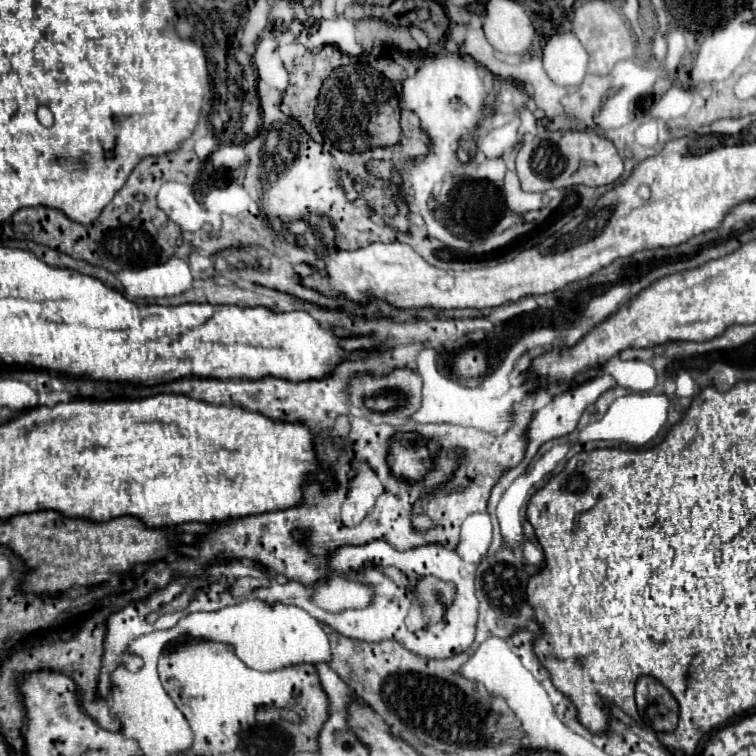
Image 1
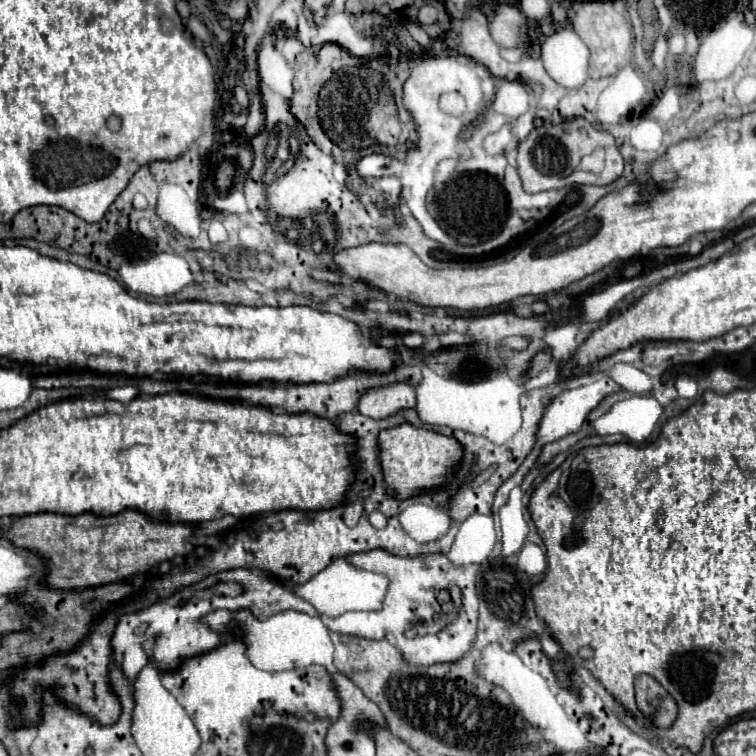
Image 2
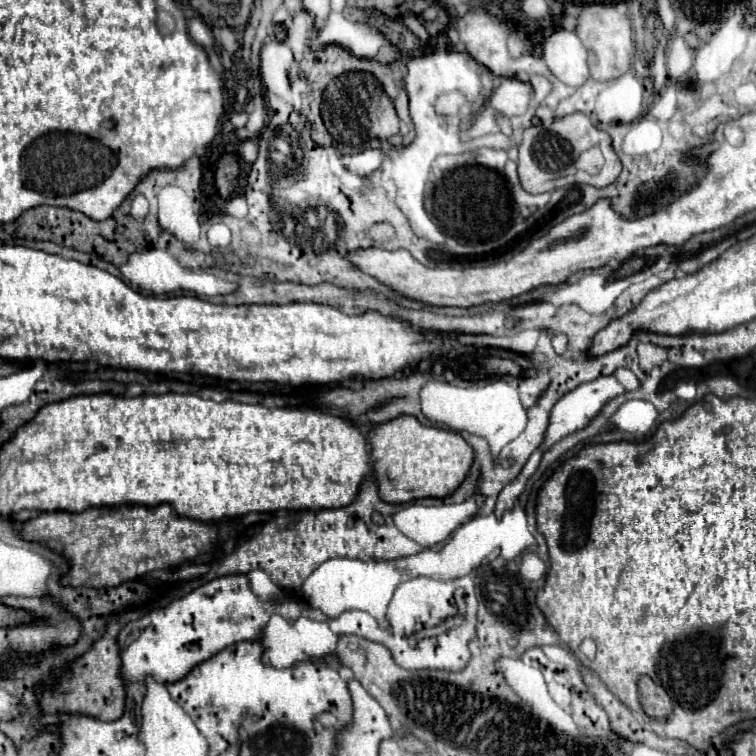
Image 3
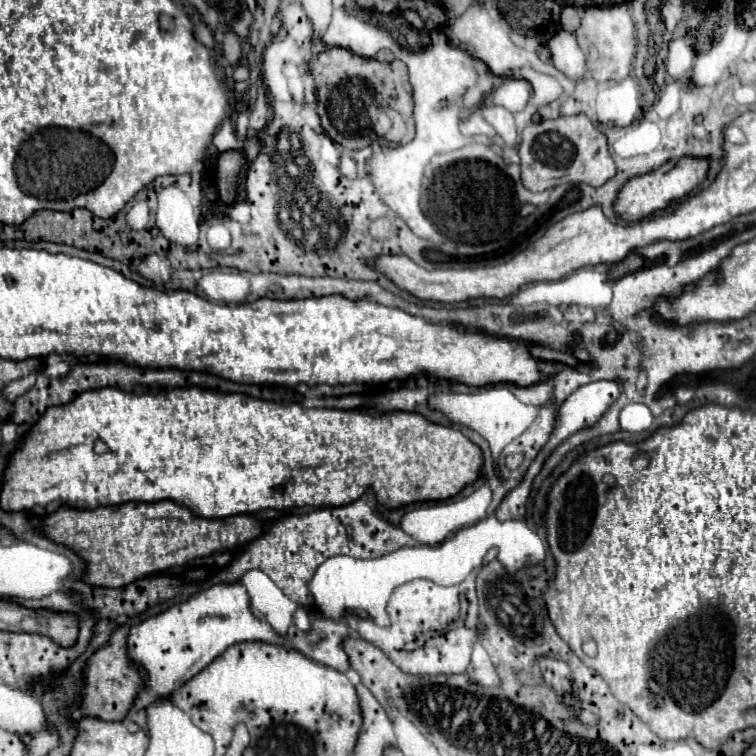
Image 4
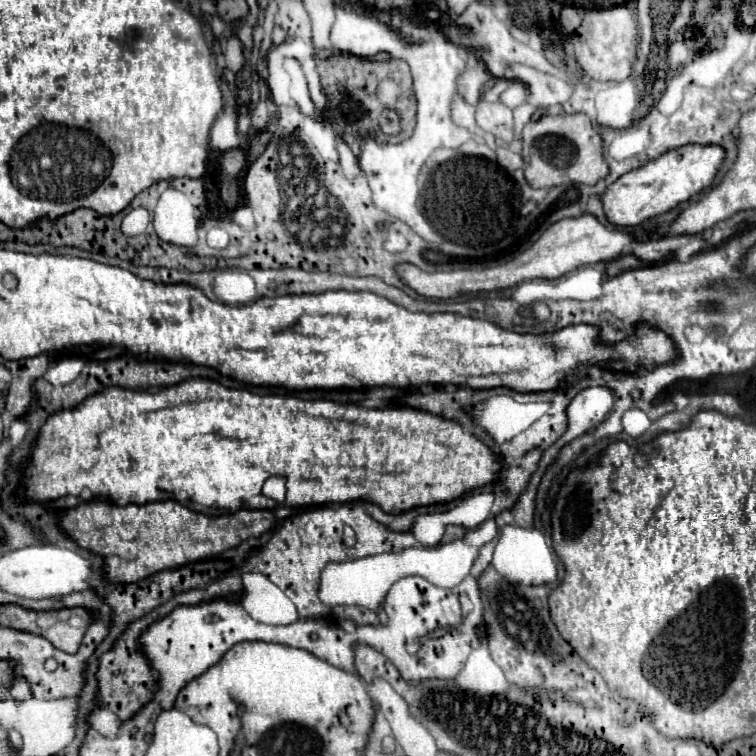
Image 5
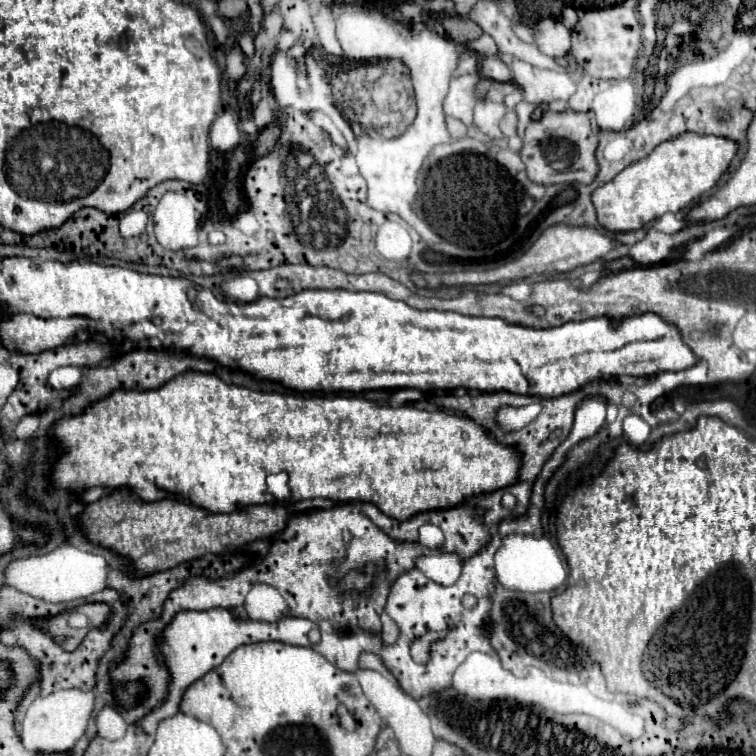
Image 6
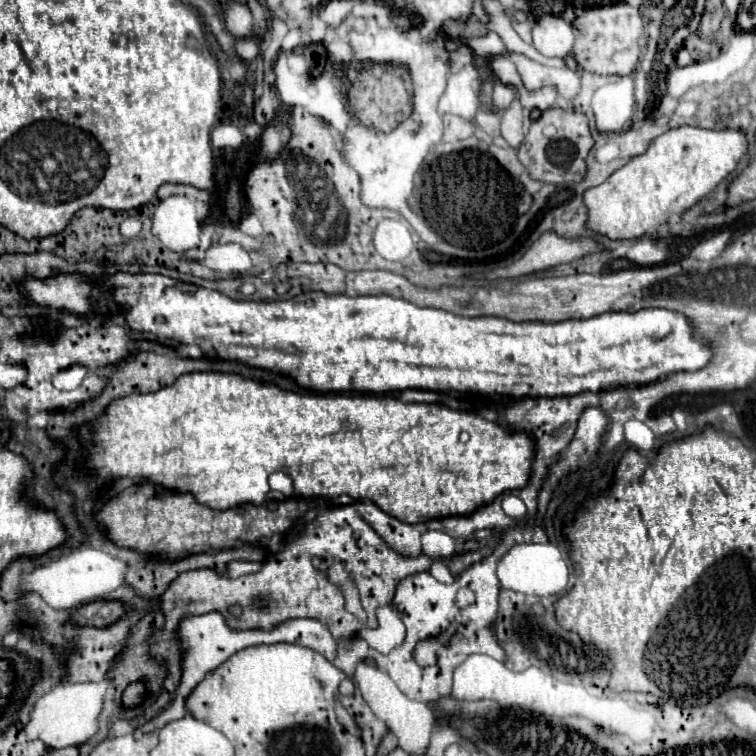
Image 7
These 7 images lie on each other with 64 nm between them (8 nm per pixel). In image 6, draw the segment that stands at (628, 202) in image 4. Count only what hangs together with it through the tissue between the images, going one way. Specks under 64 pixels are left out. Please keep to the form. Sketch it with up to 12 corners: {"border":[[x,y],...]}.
{"border":[[688,132],[594,190],[612,232],[678,212],[718,182],[728,138]]}

